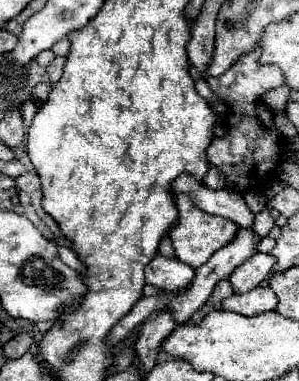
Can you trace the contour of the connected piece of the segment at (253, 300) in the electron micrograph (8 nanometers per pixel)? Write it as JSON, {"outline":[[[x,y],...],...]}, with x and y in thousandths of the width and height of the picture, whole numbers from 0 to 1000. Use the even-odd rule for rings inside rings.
{"outline":[[[853,753],[813,774],[779,769],[746,795],[746,811],[806,827],[866,827],[886,816],[913,816],[913,806],[926,806],[926,780],[900,753]]]}

